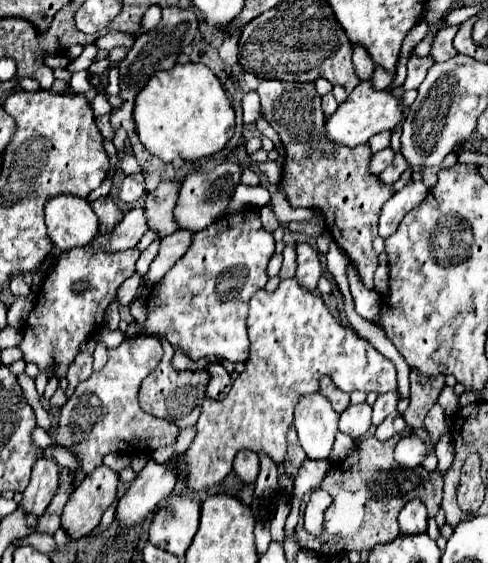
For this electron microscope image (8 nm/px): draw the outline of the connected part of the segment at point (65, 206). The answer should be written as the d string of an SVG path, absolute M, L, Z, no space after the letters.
M58 194L44 204L48 238L60 250L86 246L98 232L98 220L84 198Z

